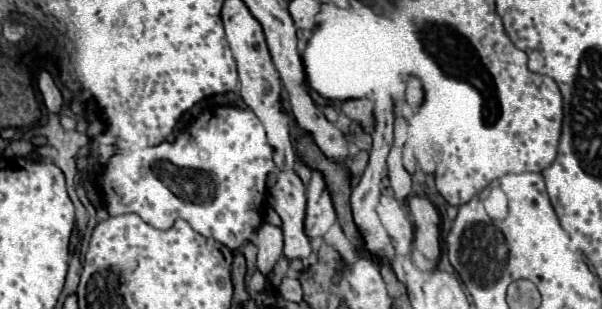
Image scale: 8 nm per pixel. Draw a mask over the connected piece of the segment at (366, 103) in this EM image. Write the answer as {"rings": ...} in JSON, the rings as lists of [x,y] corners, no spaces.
{"rings":[[[346,99],[340,103],[340,111],[354,121],[360,121],[362,127],[372,131],[372,101],[370,99]]]}

